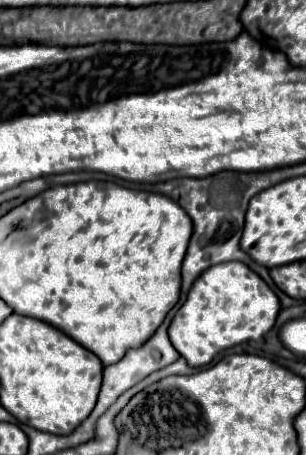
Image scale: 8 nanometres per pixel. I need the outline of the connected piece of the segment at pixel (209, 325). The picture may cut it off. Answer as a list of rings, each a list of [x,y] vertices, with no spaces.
[[[226,261],[226,265],[216,265],[214,269],[206,269],[206,273],[202,273],[202,277],[194,281],[194,285],[186,295],[184,305],[178,309],[178,313],[170,323],[168,335],[174,349],[188,361],[190,367],[204,367],[214,359],[216,353],[228,347],[234,347],[244,341],[260,341],[264,333],[272,329],[278,311],[280,311],[278,297],[252,269],[248,269],[240,261]]]

